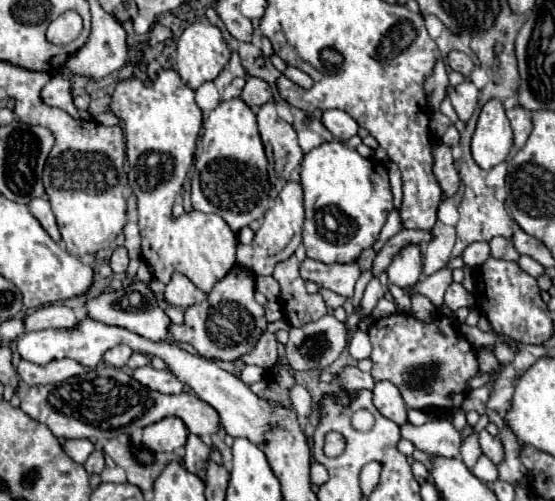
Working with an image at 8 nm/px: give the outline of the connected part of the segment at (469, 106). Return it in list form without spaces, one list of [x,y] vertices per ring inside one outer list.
[[[465,80],[457,86],[447,86],[445,94],[451,98],[451,104],[453,104],[459,120],[467,122],[477,106],[477,98],[479,98],[479,90],[475,88],[475,84],[471,80]]]

